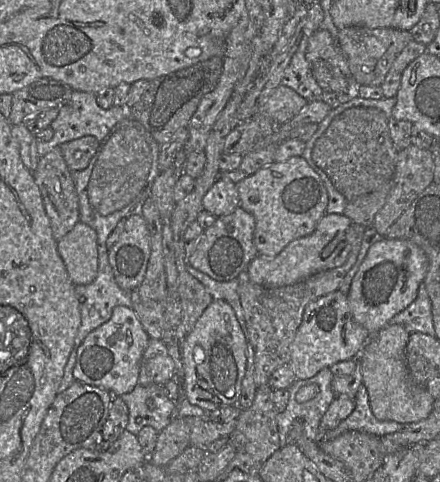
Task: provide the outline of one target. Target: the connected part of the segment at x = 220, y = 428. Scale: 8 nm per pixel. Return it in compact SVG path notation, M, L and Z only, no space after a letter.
M196 416L183 417L191 427L189 443L190 446L206 447L214 440L228 437L236 424L236 416L224 423L212 422L207 418Z

